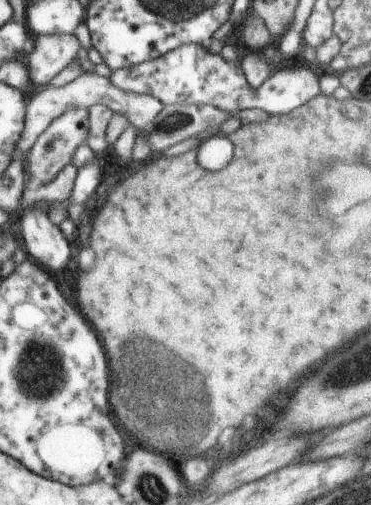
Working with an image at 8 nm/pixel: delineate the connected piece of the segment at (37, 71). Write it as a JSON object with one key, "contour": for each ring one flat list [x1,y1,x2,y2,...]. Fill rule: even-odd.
{"contour":[[39,34,27,63,34,85,49,85,80,53,81,43,74,34]]}

